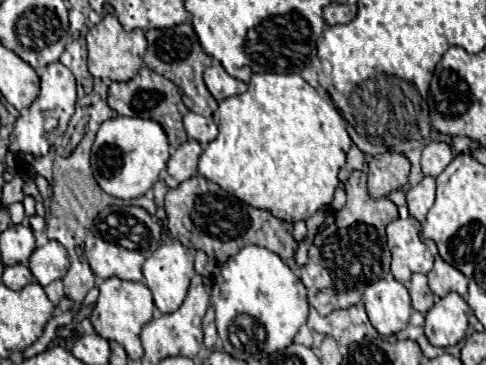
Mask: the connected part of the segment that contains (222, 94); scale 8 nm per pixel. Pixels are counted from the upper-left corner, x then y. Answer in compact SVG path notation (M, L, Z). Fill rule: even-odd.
M213 63L211 67L207 67L207 71L203 73L203 79L205 79L209 93L217 101L223 101L227 97L233 97L233 95L247 91L247 85L243 81L231 77L219 63Z

